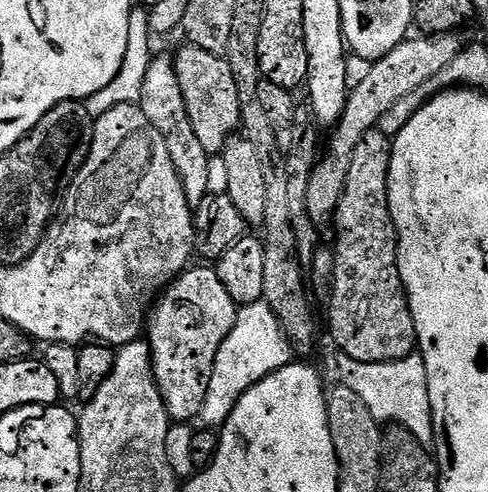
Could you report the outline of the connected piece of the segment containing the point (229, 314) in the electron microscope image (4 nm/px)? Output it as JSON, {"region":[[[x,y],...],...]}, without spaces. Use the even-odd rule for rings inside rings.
{"region":[[[188,267],[167,285],[154,301],[145,324],[155,385],[165,402],[168,417],[175,422],[191,422],[202,413],[217,350],[233,330],[237,311],[214,267],[195,267]]]}

